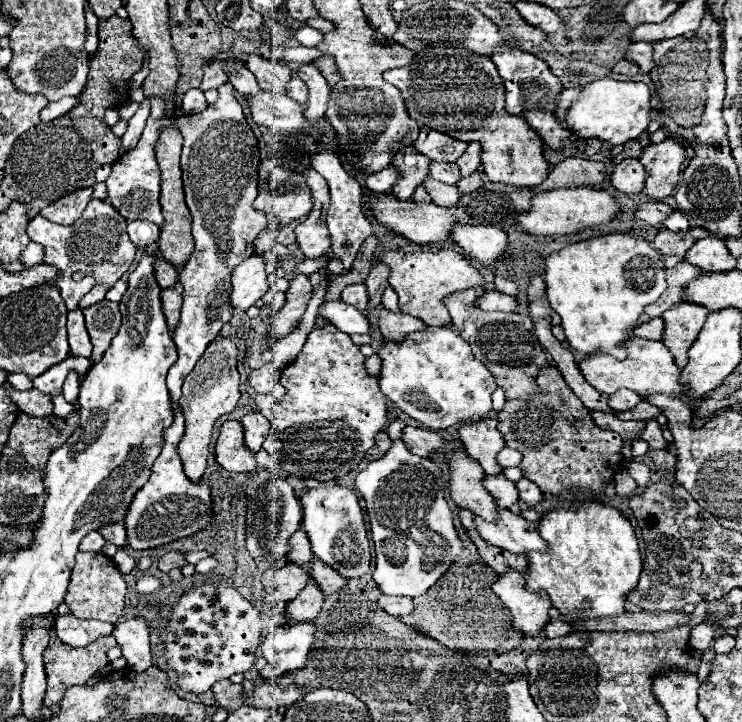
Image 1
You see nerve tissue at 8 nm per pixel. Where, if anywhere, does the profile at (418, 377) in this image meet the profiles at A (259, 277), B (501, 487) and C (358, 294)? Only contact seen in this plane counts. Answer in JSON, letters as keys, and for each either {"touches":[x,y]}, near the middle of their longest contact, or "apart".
{"A":"apart","B":"apart","C":"apart"}

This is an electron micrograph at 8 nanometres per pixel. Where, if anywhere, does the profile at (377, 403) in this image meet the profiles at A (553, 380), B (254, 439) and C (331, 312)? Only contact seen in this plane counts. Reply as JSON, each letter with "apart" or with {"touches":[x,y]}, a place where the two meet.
{"A":"apart","B":{"touches":[270,425]},"C":{"touches":[339,328]}}

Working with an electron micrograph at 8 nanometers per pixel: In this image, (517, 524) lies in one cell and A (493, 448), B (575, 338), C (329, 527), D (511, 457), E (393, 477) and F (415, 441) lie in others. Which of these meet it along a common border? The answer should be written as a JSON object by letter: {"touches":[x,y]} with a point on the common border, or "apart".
{"A":"apart","B":"apart","C":"apart","D":"apart","E":"apart","F":"apart"}

